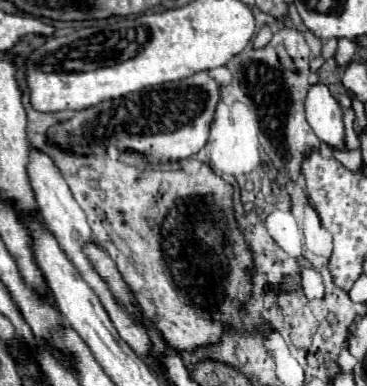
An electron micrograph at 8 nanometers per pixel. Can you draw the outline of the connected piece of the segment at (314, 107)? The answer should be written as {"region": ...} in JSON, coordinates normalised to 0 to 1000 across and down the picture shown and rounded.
{"region":[[[864,215],[842,231],[831,262],[831,293],[847,334],[880,370],[940,391],[935,288],[886,220]]]}

